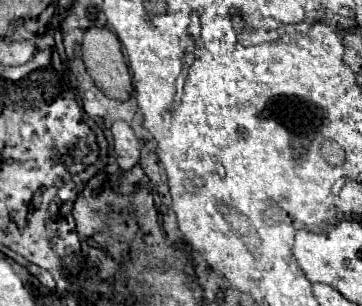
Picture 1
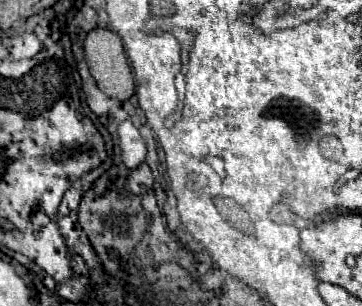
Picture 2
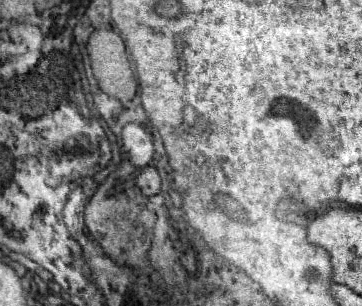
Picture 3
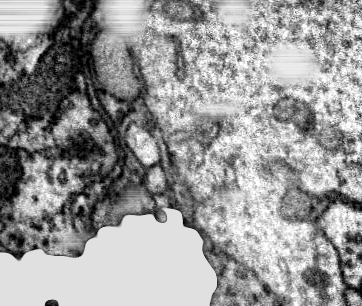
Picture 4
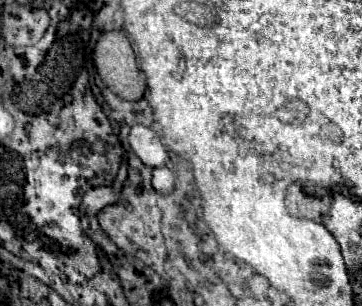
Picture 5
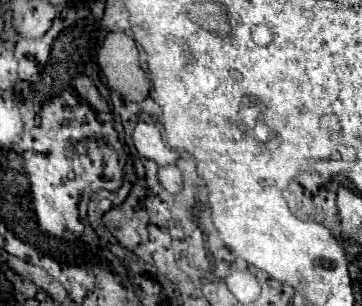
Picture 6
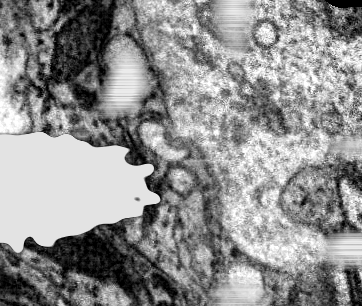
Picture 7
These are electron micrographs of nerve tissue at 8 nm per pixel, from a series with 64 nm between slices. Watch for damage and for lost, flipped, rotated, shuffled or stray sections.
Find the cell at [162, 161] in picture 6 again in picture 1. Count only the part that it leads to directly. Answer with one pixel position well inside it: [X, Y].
[126, 144]

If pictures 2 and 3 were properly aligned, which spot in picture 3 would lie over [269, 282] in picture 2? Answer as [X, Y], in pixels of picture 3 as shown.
[269, 282]

